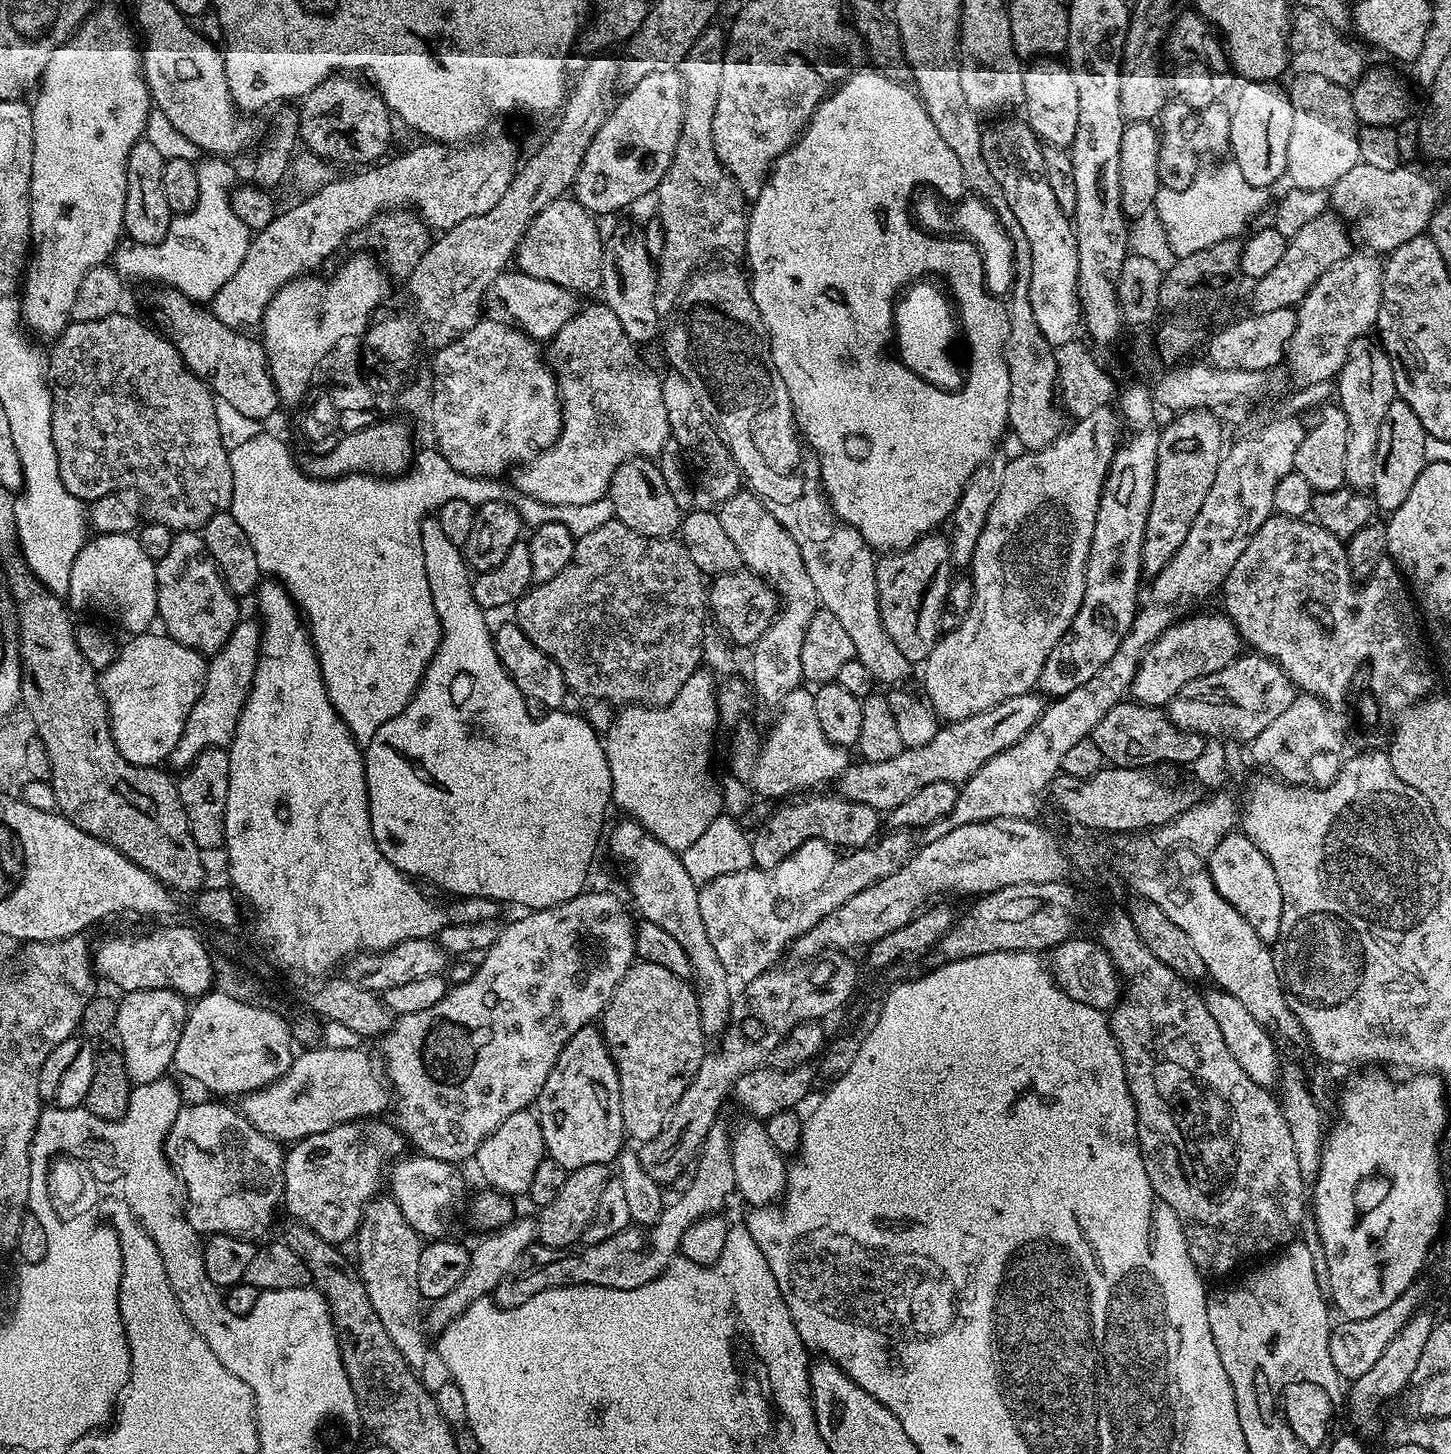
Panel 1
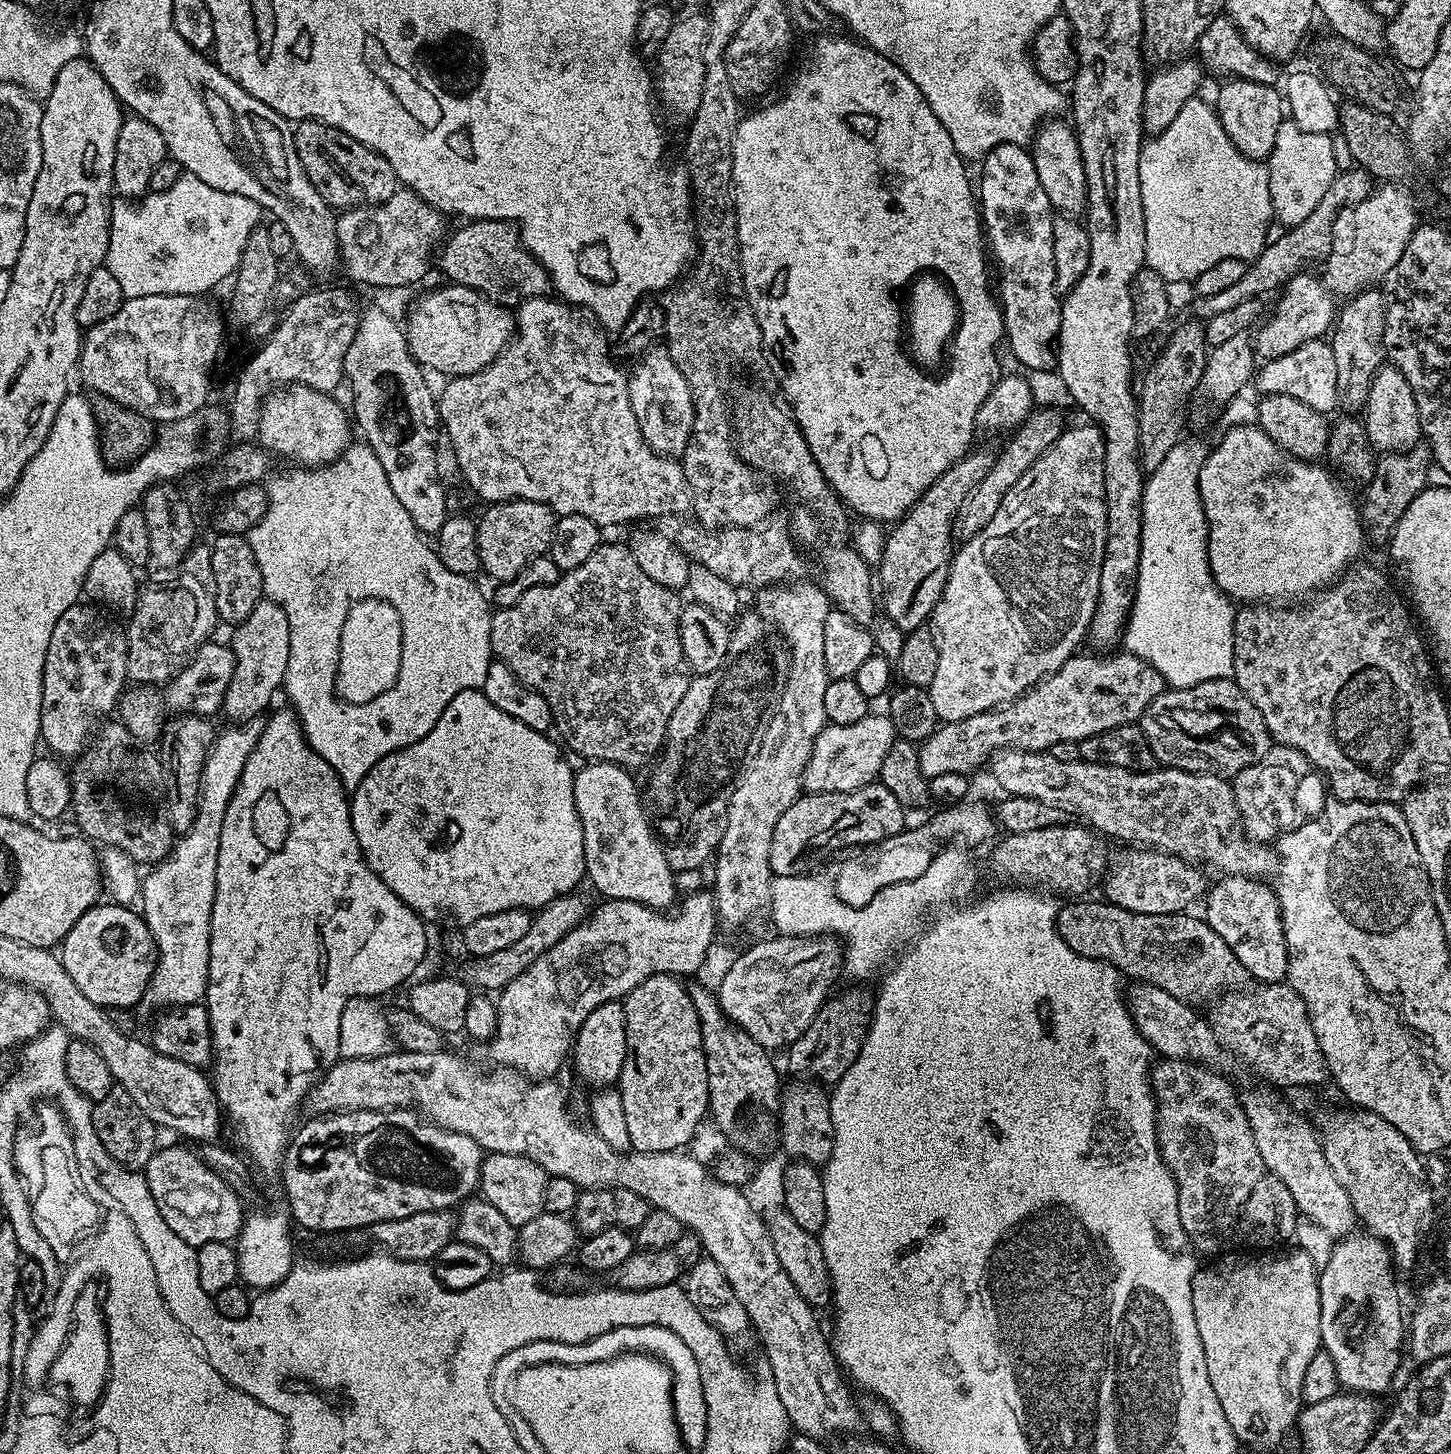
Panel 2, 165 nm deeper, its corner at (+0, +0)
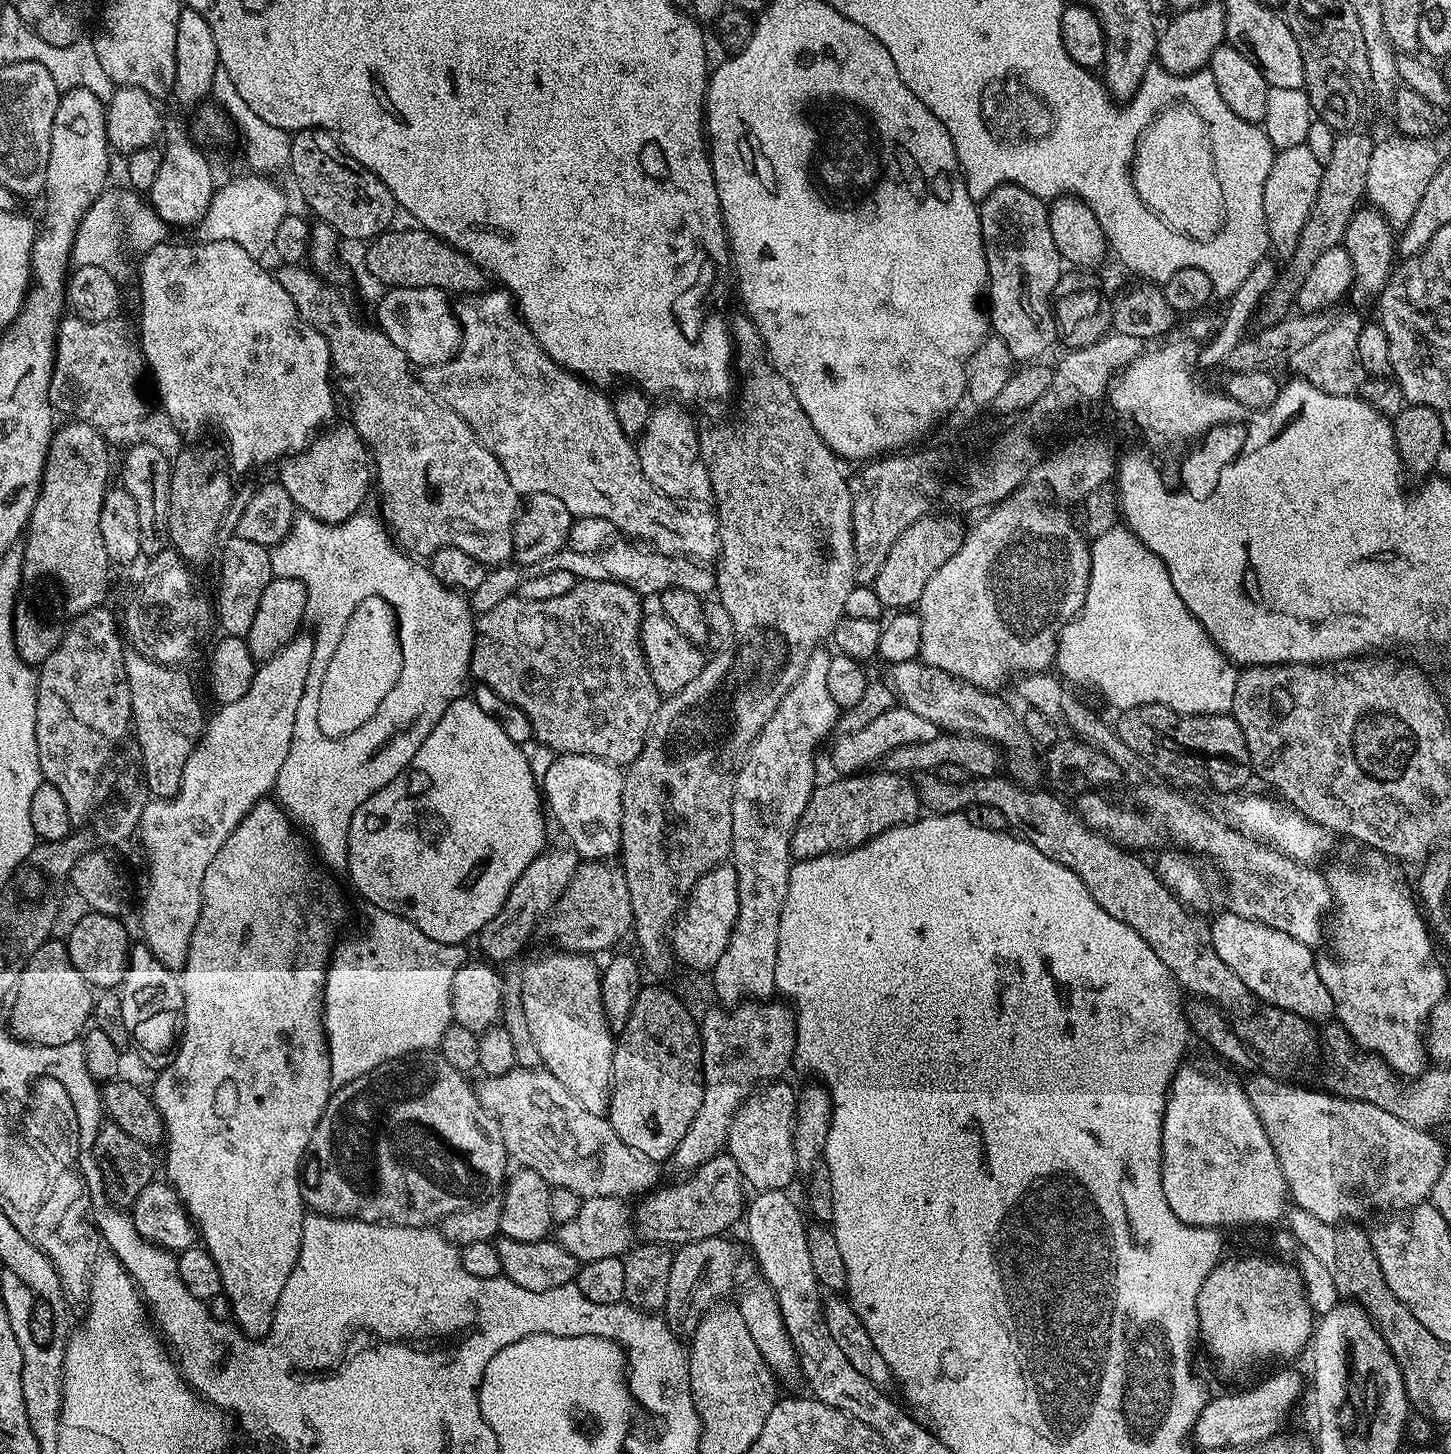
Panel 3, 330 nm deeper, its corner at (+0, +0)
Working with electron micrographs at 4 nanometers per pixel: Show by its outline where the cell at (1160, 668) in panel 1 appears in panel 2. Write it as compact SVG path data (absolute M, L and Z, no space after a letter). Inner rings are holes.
M1127 650L1121 653L1121 656L1074 654L1061 668L1054 670L1021 696L1009 700L1007 704L1001 704L990 712L979 712L970 718L962 718L958 722L941 723L925 740L919 741L918 762L922 766L922 774L929 780L938 778L938 774L972 774L983 760L985 763L993 752L999 752L1002 748L1042 752L1051 749L1051 744L1060 744L1063 740L1079 742L1094 734L1102 734L1106 730L1114 730L1124 724L1139 721L1147 704L1164 691L1166 685L1158 670L1154 670L1154 666L1150 666L1147 660L1138 658Z

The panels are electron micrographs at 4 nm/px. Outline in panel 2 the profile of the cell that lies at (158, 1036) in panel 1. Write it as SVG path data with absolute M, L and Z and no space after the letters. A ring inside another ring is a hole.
M257 718L254 720L245 720L243 722L233 723L232 728L228 728L219 733L216 737L216 741L212 743L212 749L208 752L208 757L204 763L204 769L202 770L202 778L200 779L200 801L196 807L196 817L194 822L190 826L190 830L179 833L175 837L172 848L168 852L166 859L160 861L151 869L152 872L149 876L145 875L142 880L142 887L139 893L139 903L144 903L142 907L142 915L146 926L150 930L152 940L156 944L156 969L152 975L152 980L148 984L148 988L144 992L144 998L142 1001L143 1007L148 1008L160 1008L159 1010L167 1009L169 1006L183 1006L186 1004L198 1004L201 1003L208 989L208 971L210 970L210 918L212 917L212 911L214 910L214 898L216 897L216 871L218 870L218 842L222 838L222 822L226 818L226 806L230 802L230 798L234 794L234 790L238 786L238 778L242 774L242 766L246 766L246 758L250 758L250 750L254 750L254 746L258 742L258 738L262 734L264 729L264 720Z

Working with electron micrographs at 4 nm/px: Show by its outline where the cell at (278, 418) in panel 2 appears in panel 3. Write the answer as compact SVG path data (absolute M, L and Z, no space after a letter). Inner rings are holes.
M345 422L337 428L331 428L321 431L303 452L287 457L279 465L281 468L278 483L286 486L286 494L290 494L290 498L301 513L318 518L327 524L341 524L365 507L364 499L368 496L368 484L370 488L373 483L374 472L370 467L370 449L363 438L356 433L356 425Z

